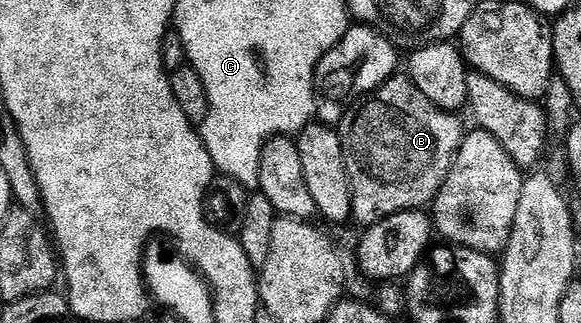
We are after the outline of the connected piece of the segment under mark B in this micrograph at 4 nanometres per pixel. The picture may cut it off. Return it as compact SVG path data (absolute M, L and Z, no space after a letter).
M400 77L388 78L376 90L357 99L338 125L346 172L352 185L352 216L364 228L403 210L427 207L442 188L454 164L456 153L464 143L466 126L460 123L461 115L430 104L430 100L426 100L426 96L418 92L411 77Z

